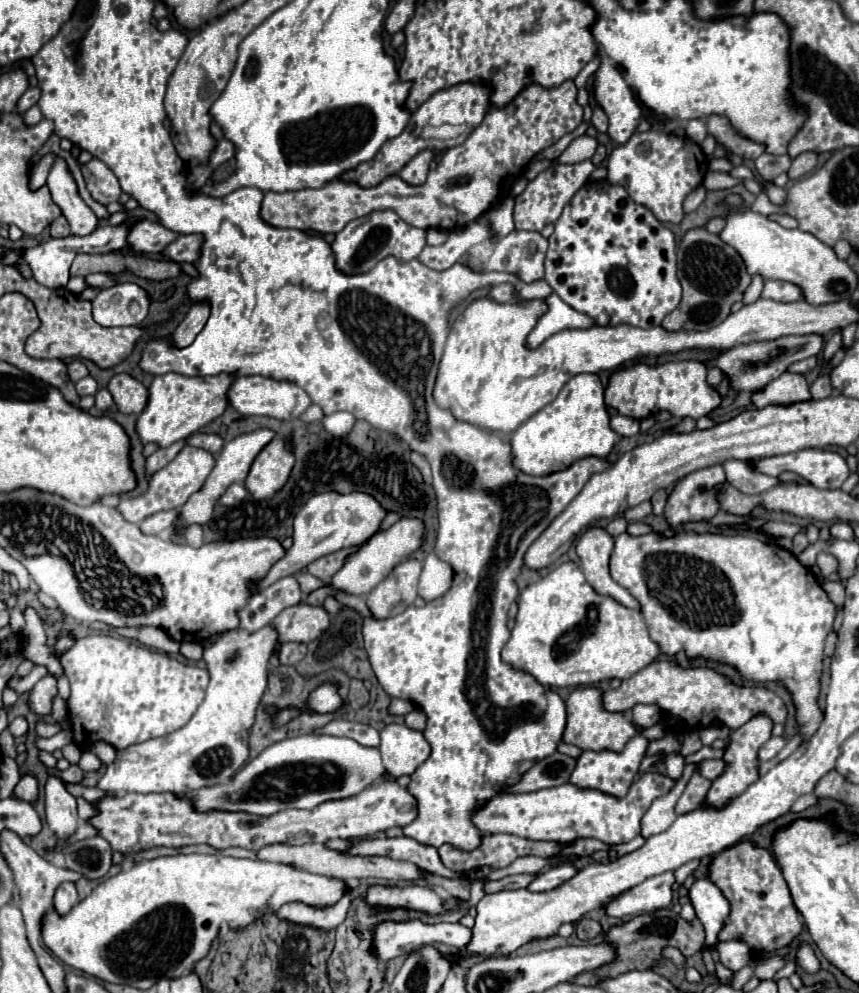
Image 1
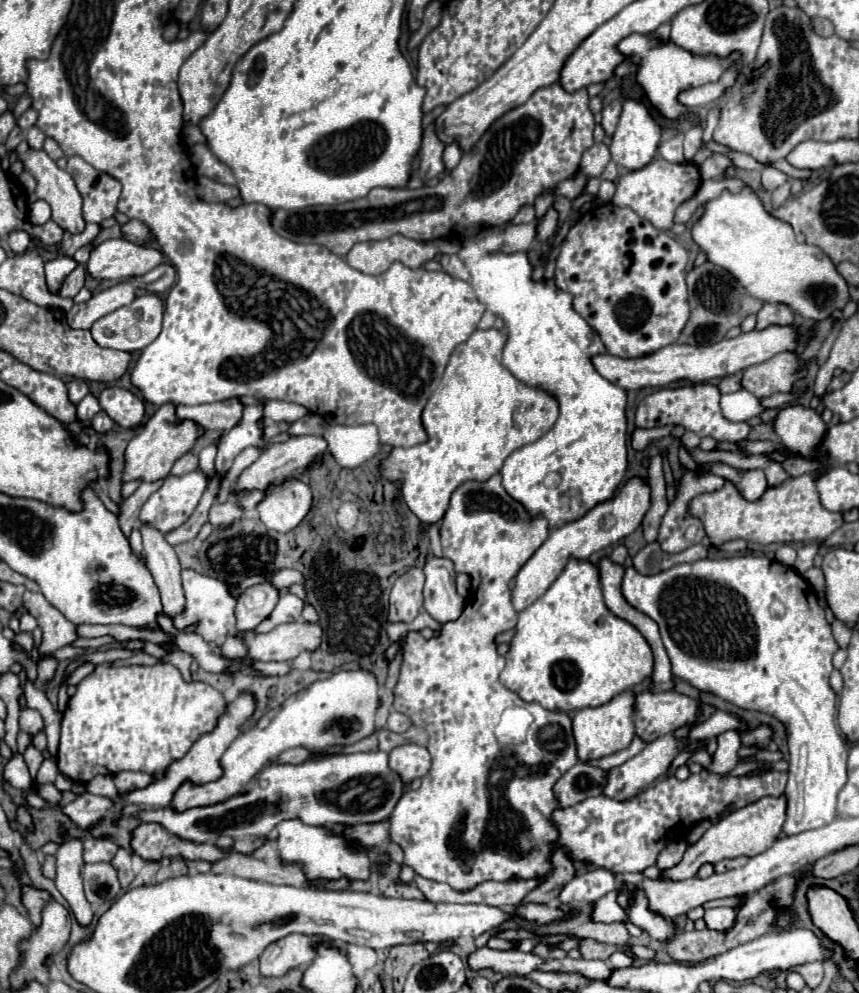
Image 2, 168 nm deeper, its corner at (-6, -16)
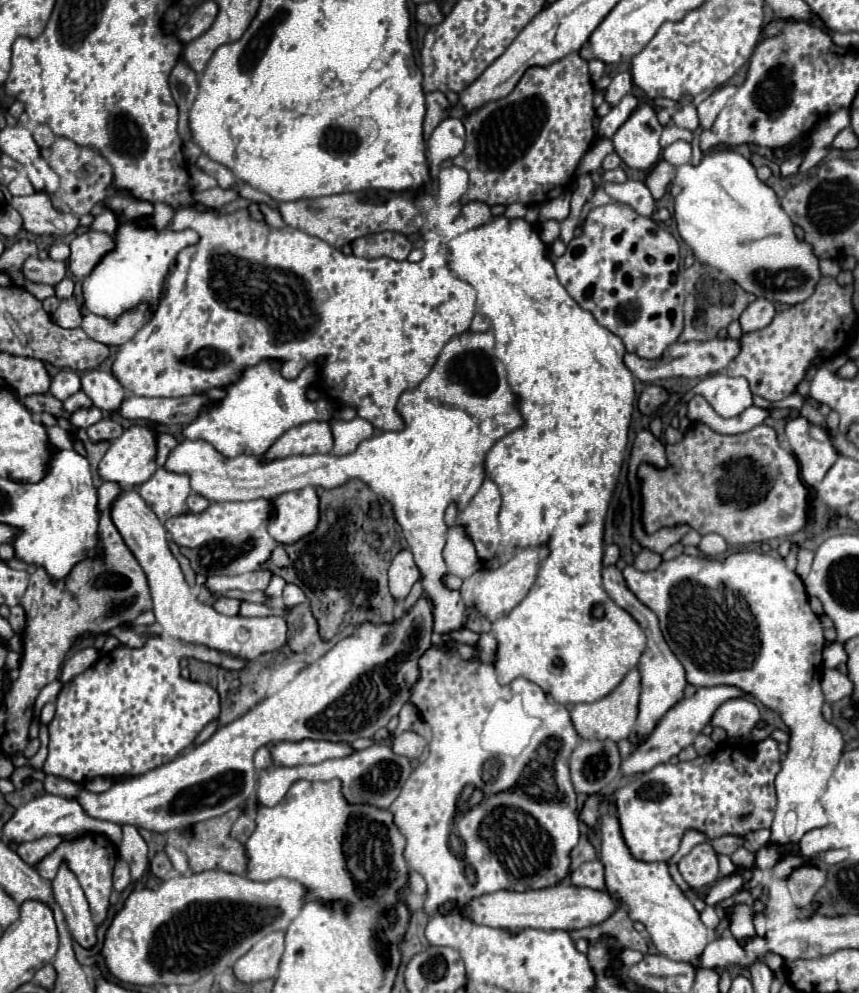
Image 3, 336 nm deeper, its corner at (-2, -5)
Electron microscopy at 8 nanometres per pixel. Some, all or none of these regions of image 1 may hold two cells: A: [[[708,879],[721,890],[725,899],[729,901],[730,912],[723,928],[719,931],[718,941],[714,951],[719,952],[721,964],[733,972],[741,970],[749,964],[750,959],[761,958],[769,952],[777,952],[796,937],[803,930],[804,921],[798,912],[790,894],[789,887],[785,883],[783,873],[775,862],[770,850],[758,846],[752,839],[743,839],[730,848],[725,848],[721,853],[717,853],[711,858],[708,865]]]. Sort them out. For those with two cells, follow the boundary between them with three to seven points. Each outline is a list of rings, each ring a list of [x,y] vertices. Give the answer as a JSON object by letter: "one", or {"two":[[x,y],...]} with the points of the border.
{"A":{"two":[[718,941],[740,940],[749,948],[752,956]]}}

